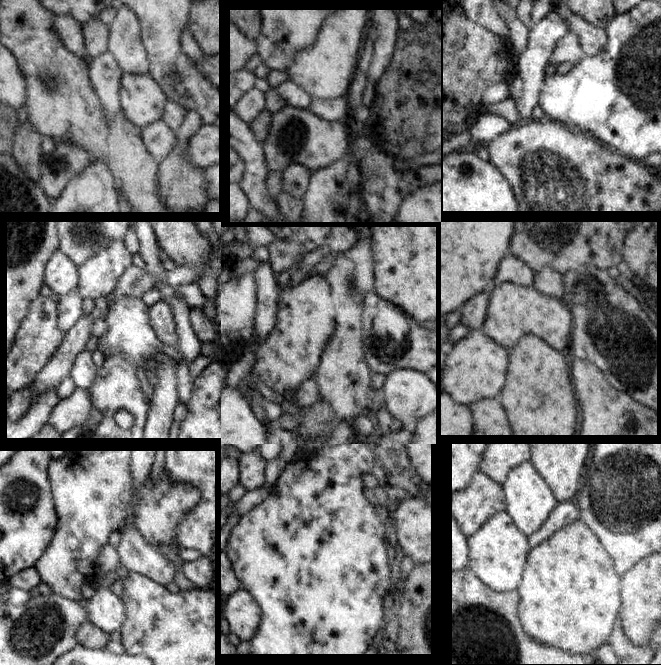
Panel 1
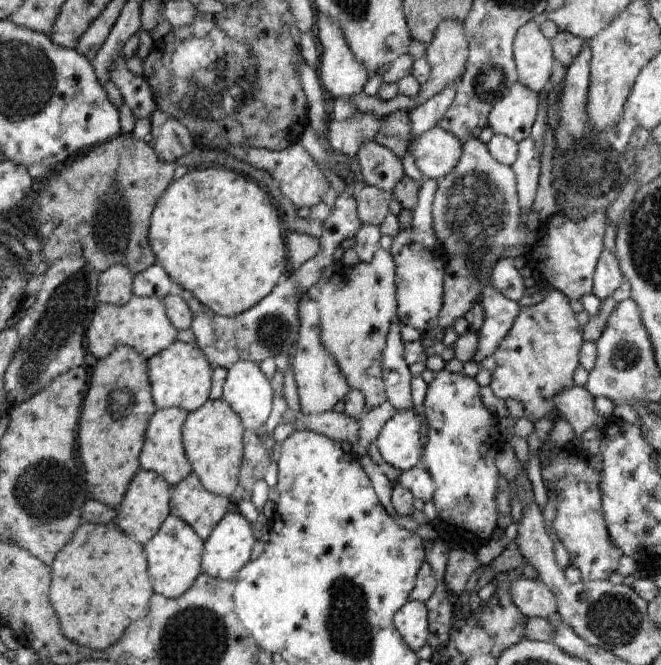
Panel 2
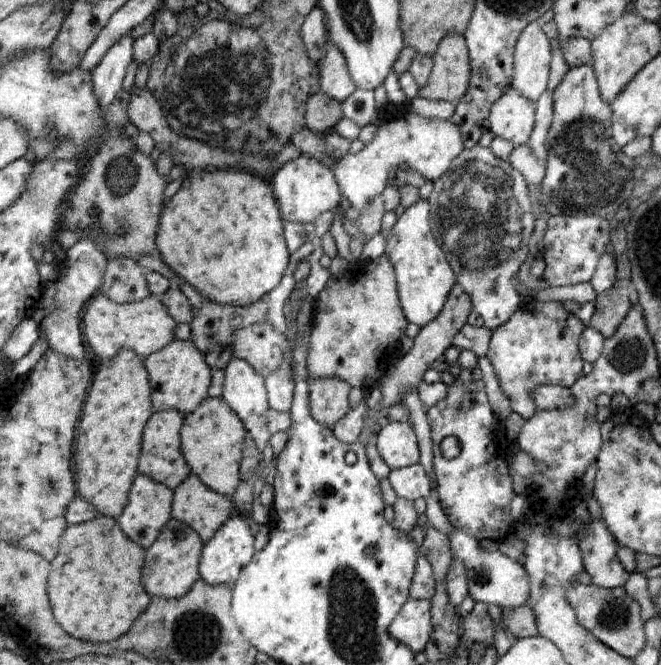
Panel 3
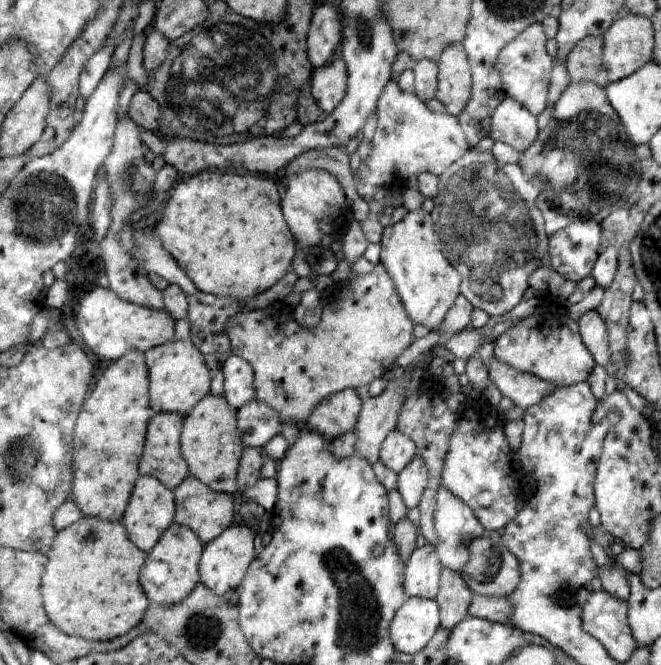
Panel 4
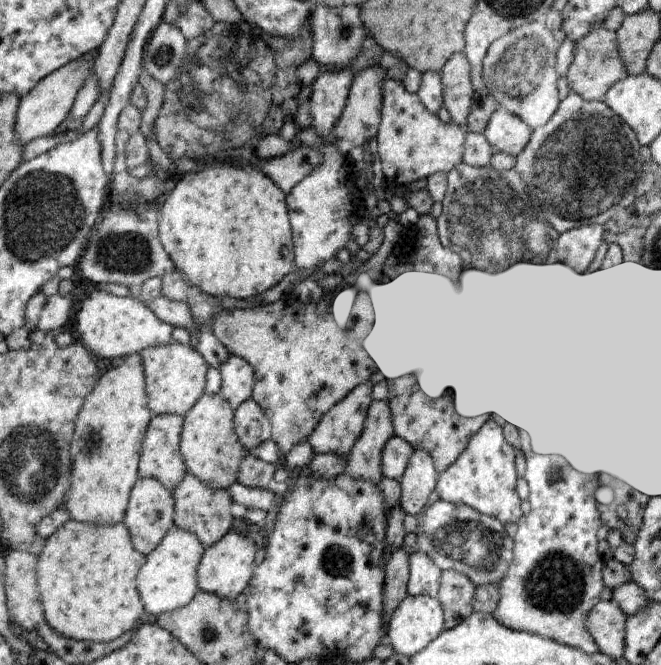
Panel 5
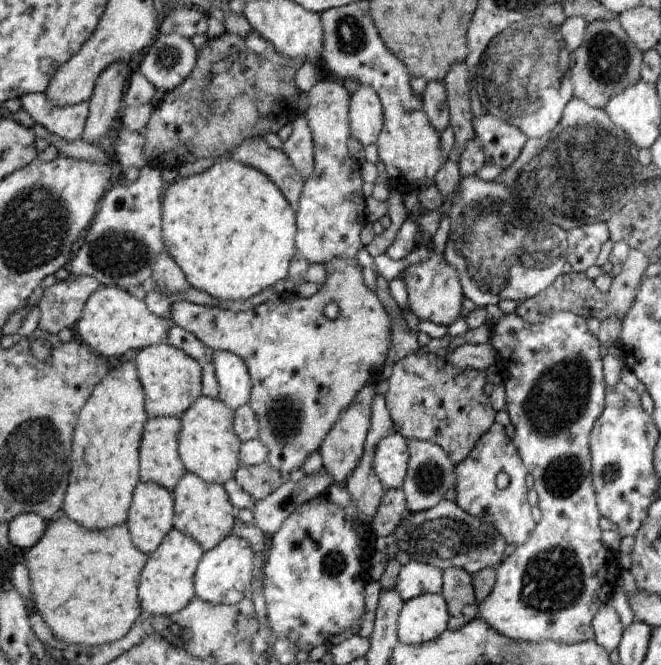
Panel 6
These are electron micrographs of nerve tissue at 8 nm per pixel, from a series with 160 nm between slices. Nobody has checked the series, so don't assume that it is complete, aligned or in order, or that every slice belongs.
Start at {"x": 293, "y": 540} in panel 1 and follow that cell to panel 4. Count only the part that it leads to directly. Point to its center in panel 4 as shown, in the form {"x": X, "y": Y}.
{"x": 316, "y": 602}

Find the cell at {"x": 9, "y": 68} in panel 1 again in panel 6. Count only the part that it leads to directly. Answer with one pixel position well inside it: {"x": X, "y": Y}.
{"x": 638, "y": 109}

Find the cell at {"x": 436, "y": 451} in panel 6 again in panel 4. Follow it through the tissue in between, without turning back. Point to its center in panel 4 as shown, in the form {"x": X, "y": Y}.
{"x": 412, "y": 483}

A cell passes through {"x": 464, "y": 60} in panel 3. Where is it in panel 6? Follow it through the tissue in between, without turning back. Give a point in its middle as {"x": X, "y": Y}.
{"x": 458, "y": 93}

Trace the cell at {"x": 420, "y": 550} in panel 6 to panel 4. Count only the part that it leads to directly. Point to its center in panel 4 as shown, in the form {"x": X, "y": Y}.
{"x": 491, "y": 570}

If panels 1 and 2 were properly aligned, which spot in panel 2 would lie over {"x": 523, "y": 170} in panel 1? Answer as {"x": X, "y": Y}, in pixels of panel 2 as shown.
{"x": 139, "y": 181}

